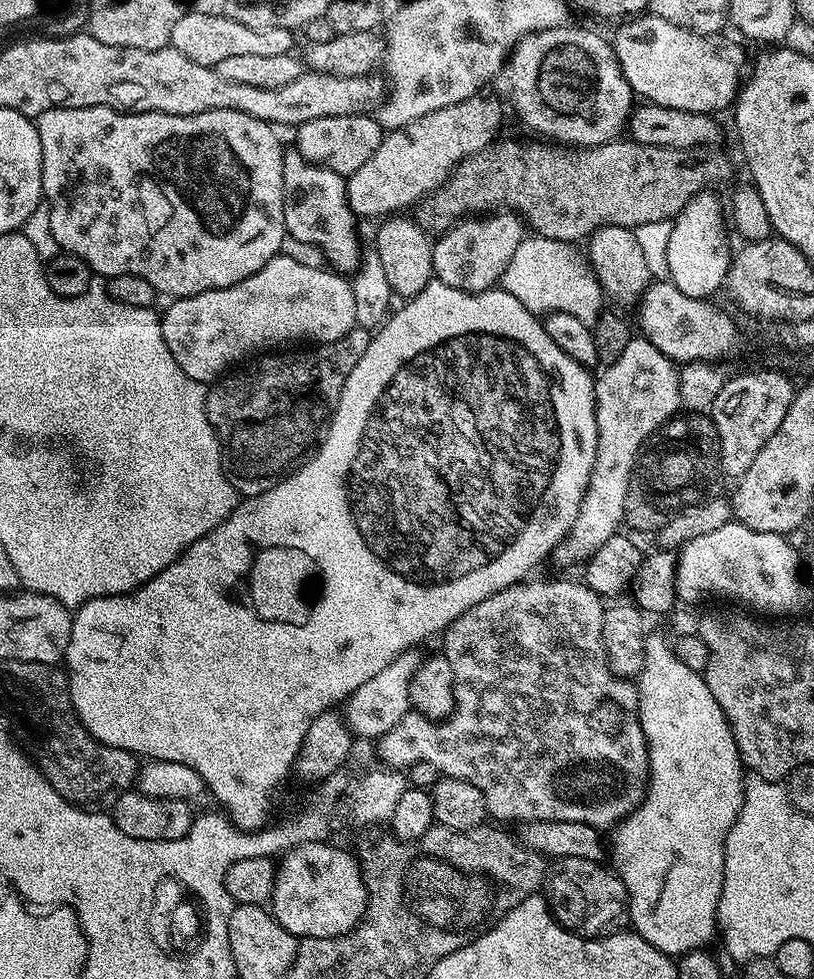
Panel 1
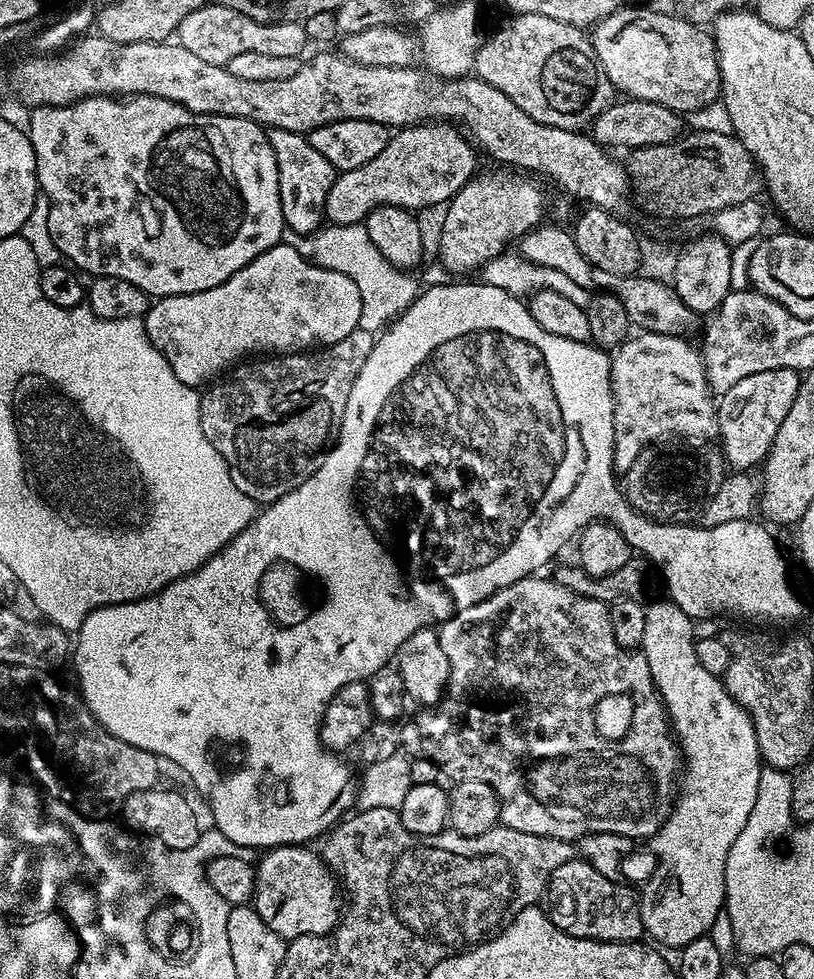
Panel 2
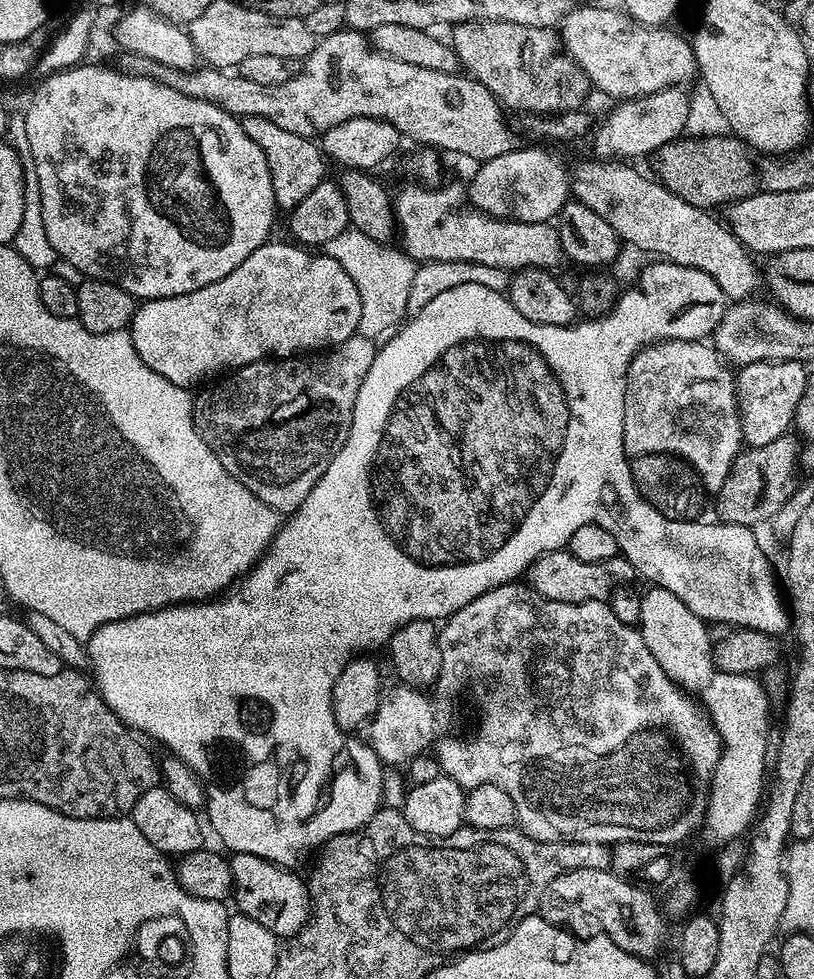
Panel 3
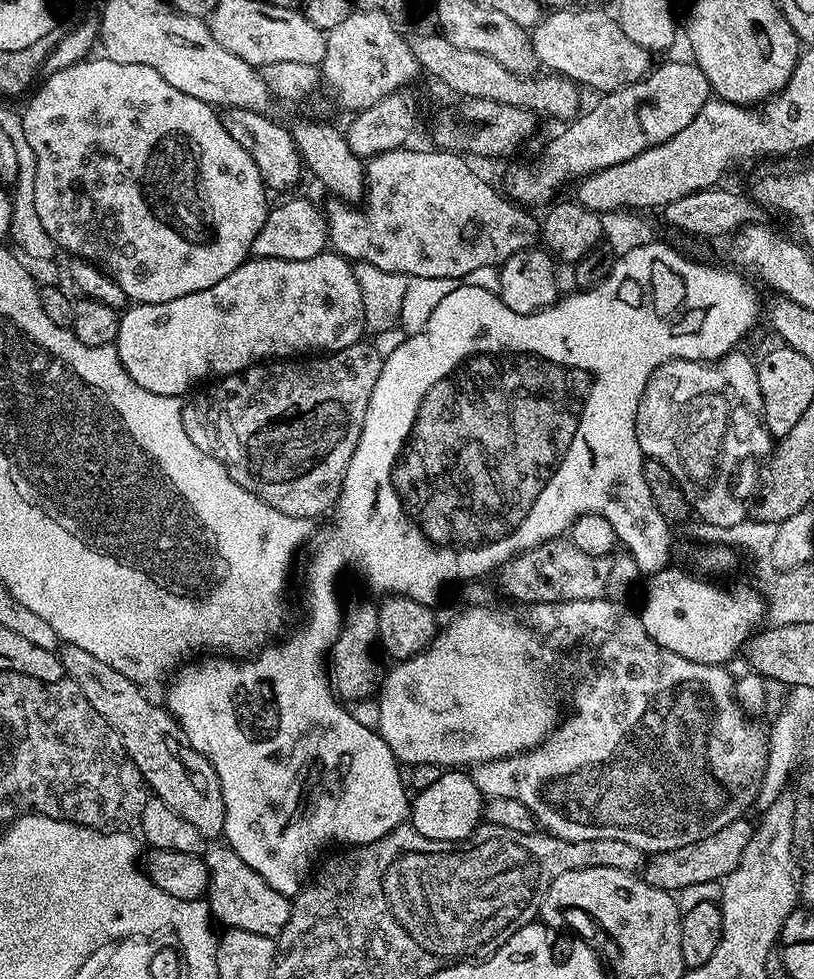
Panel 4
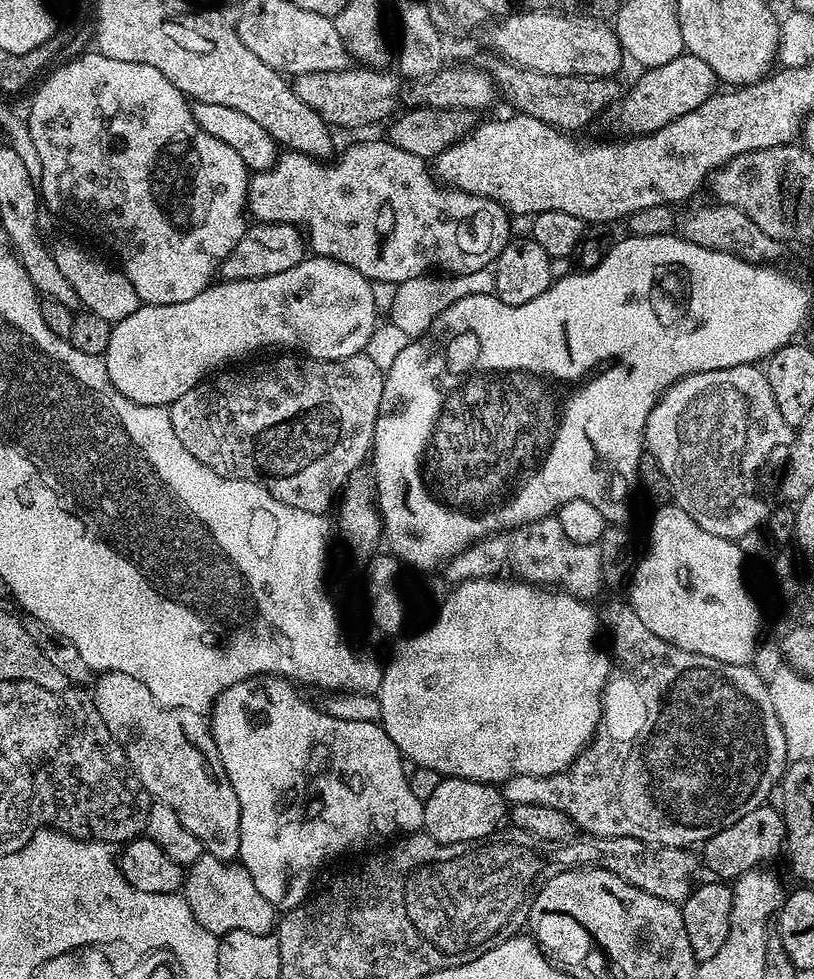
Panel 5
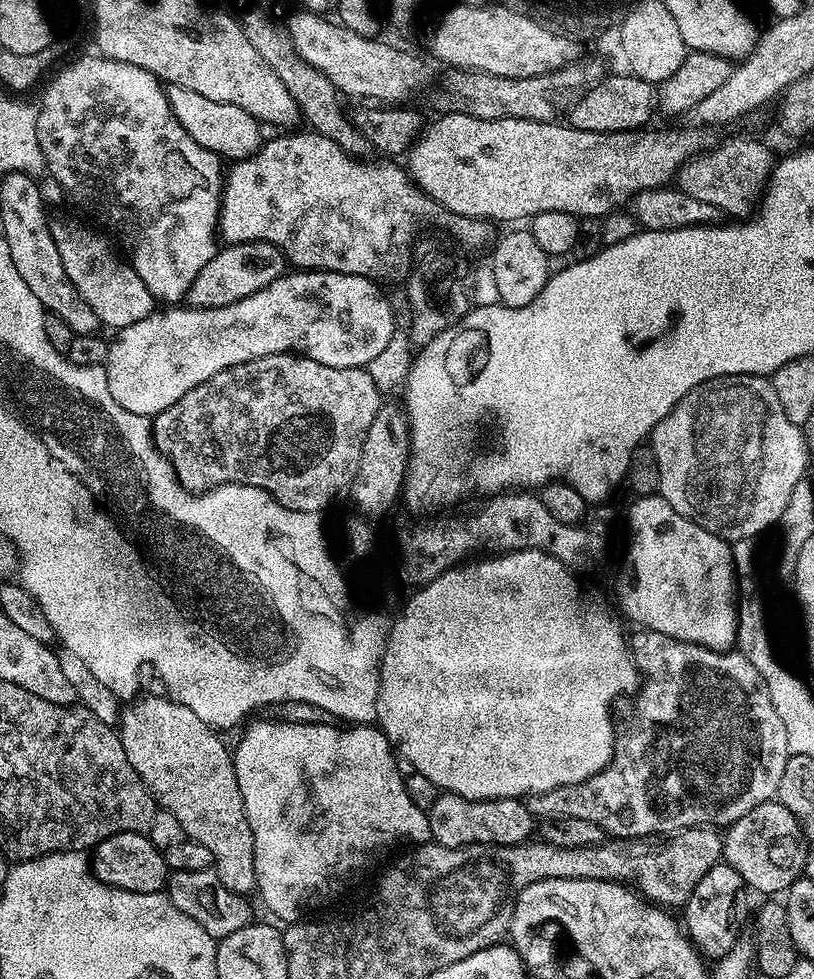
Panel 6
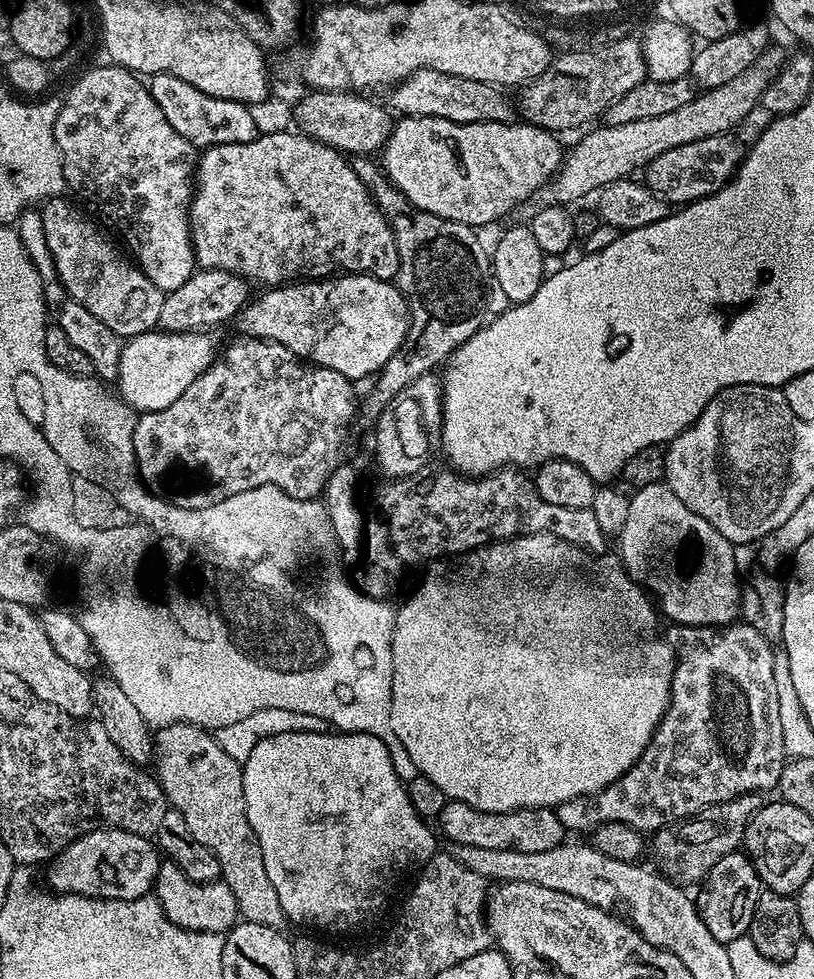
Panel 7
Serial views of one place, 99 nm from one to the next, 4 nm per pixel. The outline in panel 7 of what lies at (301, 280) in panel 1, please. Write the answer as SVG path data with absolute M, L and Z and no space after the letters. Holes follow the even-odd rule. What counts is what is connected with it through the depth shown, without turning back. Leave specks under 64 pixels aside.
M340 274L335 278L288 282L283 286L269 287L255 300L256 297L238 316L249 337L286 346L301 360L338 370L338 374L353 382L359 382L363 376L371 377L383 368L384 363L400 349L408 333L408 302L403 292L395 283L367 274ZM153 330L131 337L120 350L120 370L115 379L115 383L120 384L119 399L137 413L166 410L170 402L174 402L188 389L194 378L212 365L217 352L210 333L208 330Z

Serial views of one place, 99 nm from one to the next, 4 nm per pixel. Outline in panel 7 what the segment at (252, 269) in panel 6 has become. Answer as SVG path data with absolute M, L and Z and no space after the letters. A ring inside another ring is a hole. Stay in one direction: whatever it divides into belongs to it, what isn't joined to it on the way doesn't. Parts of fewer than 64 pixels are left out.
M200 268L178 290L167 293L162 302L159 327L166 332L195 332L207 329L208 324L222 324L235 317L249 303L249 281L239 272L225 268Z

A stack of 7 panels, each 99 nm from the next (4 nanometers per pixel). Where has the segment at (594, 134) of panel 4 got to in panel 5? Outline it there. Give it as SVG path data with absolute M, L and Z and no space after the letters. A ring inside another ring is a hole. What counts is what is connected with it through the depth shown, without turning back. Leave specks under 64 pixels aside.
M683 54L665 65L641 71L636 85L625 91L618 101L616 124L624 131L625 137L650 136L662 130L662 126L670 126L682 114L690 114L690 110L698 110L706 98L717 91L718 81L714 70L702 62L702 58Z

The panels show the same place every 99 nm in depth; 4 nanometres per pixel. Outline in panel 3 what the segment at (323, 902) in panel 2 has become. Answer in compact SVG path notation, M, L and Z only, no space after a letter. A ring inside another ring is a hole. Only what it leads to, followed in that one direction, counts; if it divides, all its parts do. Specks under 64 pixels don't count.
M245 852L231 853L228 865L232 871L232 896L238 907L239 915L254 918L266 930L273 932L277 938L293 936L304 928L310 915L308 885L305 877L295 876L290 868L281 868L268 860L258 858L258 854Z

